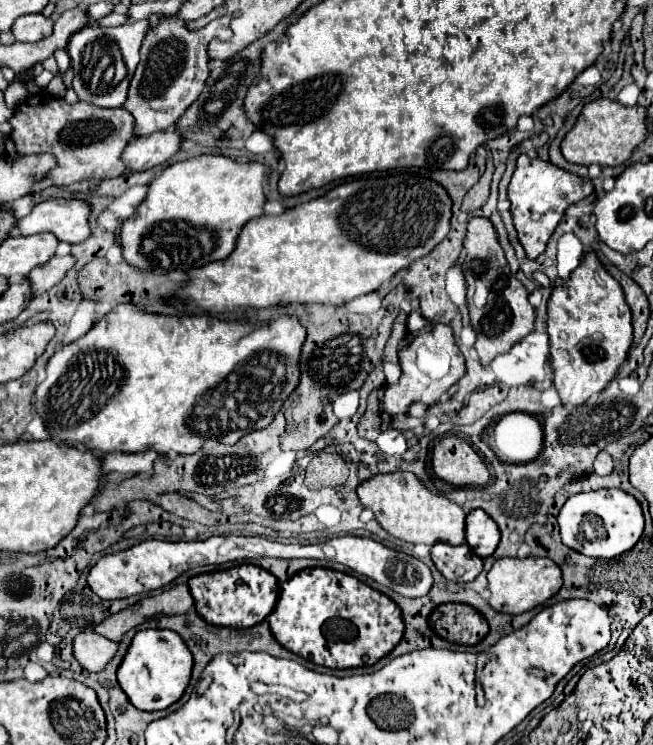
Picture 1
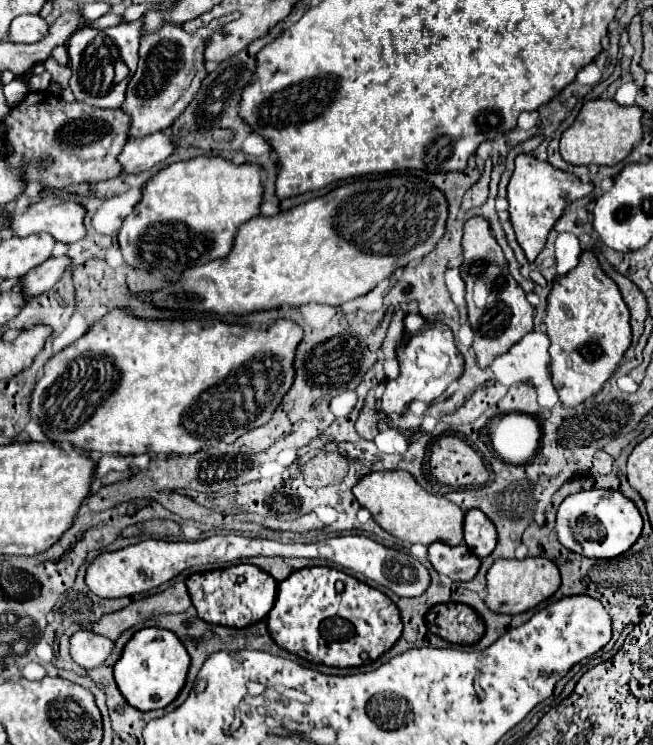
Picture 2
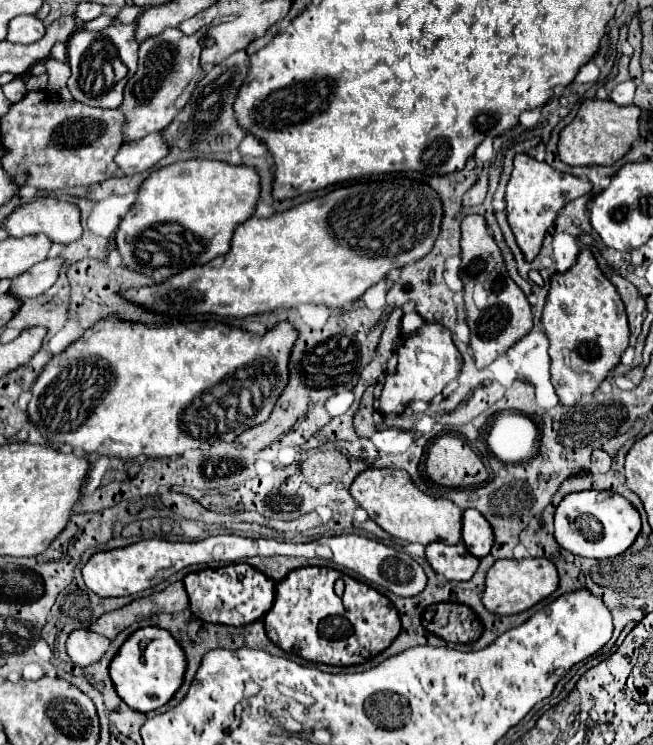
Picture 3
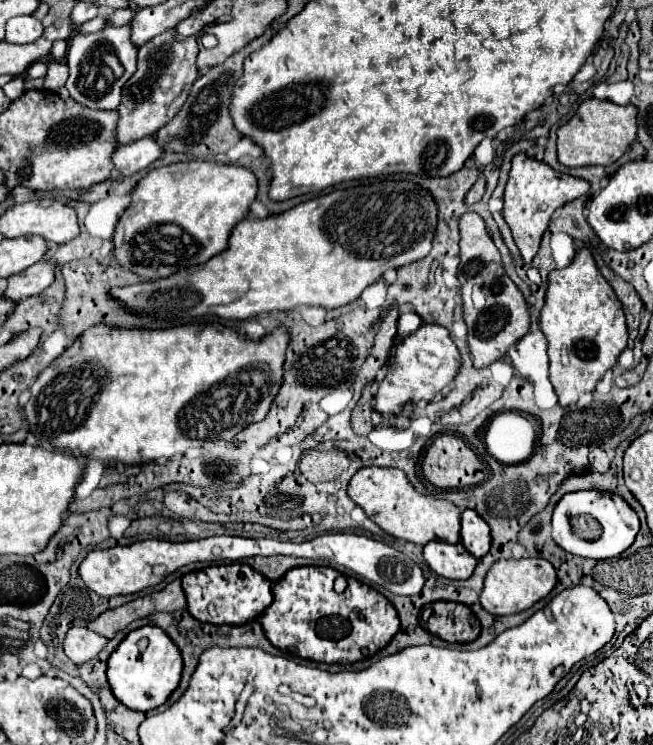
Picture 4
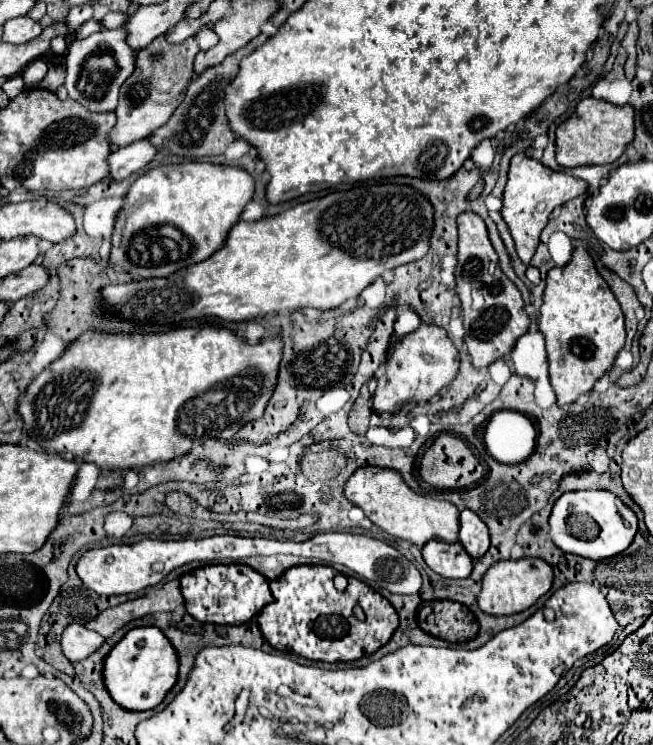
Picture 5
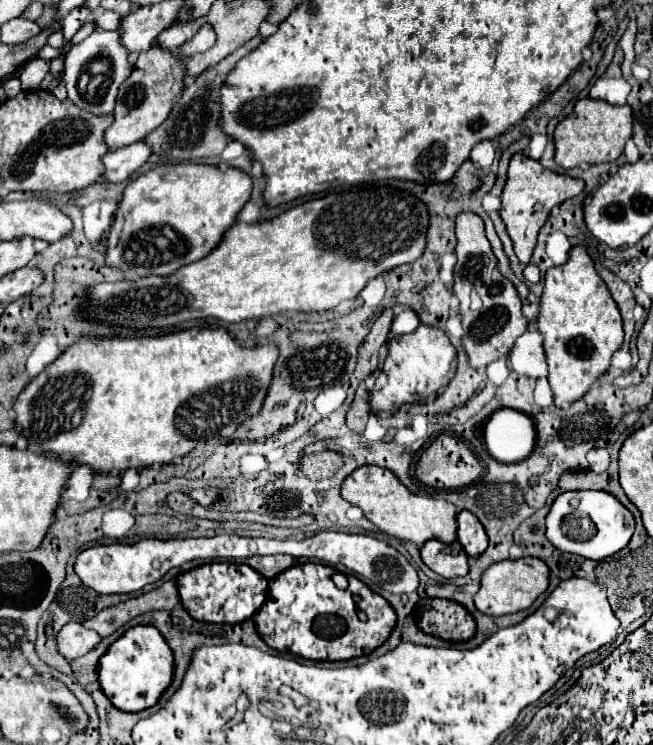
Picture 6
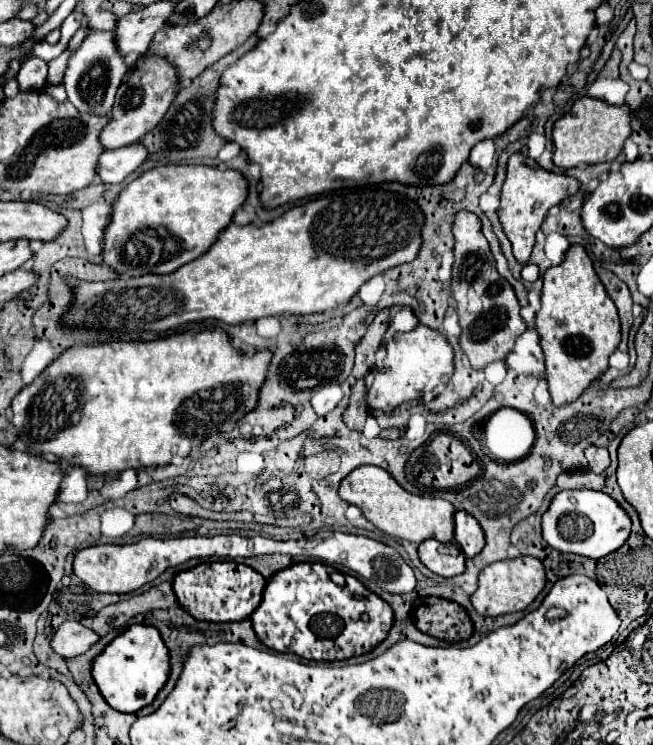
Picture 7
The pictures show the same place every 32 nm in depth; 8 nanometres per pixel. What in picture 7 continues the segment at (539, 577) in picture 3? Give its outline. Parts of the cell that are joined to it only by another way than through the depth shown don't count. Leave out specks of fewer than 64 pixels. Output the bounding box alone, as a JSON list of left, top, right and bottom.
[470,556,546,616]

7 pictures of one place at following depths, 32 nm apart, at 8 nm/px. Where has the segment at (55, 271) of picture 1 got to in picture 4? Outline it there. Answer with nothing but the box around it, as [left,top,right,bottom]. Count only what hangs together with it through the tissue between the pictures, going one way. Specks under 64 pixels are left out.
[2,260,54,300]

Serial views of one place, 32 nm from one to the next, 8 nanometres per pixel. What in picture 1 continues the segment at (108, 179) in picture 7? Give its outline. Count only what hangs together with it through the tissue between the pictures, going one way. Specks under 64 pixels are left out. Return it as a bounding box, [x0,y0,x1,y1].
[122,130,180,172]

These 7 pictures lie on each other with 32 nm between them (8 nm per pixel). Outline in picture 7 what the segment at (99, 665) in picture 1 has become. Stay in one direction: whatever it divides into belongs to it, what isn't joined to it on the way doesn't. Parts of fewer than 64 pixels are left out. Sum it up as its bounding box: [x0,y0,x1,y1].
[50,622,100,658]

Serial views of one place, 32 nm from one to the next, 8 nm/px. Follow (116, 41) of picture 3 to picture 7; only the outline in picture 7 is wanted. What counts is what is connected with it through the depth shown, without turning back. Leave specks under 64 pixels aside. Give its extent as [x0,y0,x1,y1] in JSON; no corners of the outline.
[64,32,128,116]

